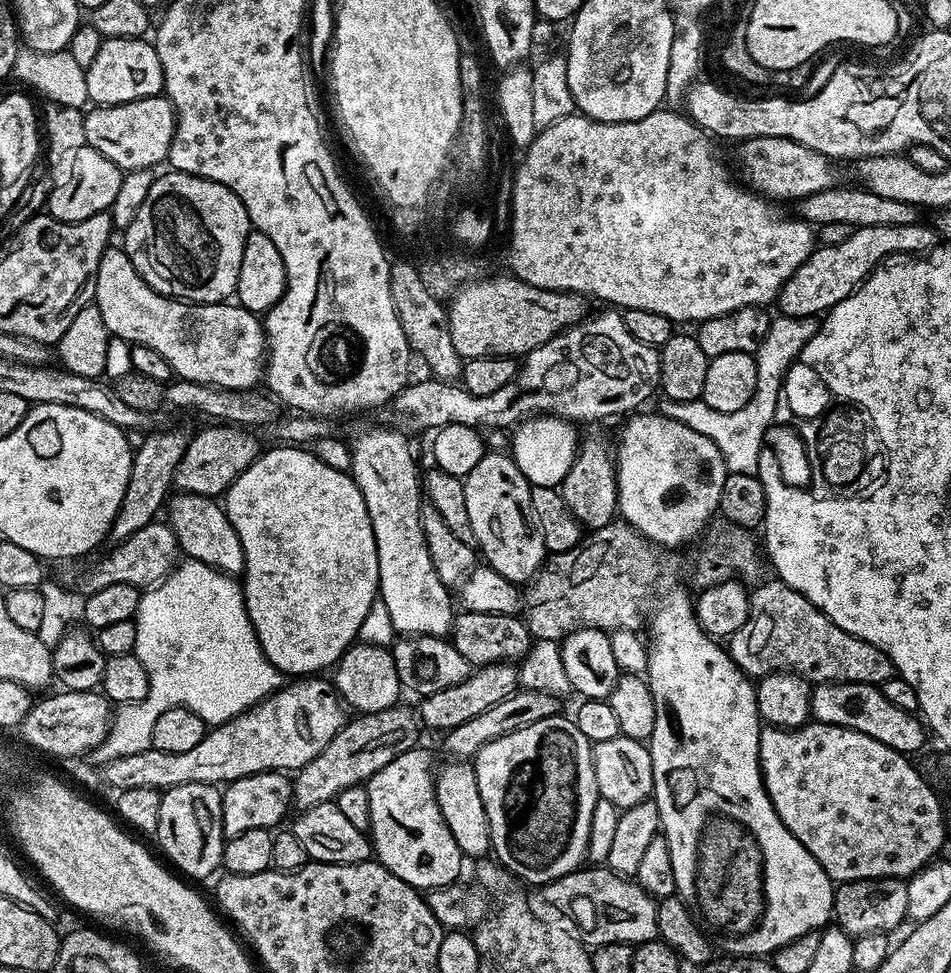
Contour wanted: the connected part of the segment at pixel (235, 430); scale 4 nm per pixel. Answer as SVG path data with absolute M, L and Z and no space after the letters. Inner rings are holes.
M223 422L208 427L212 428L204 428L189 439L186 454L182 454L182 462L178 462L174 484L181 492L220 498L238 476L260 457L262 446L256 441L255 431Z

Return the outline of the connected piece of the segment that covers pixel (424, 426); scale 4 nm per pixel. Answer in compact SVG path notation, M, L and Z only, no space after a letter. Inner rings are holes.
M604 310L608 312L600 312L589 315L587 318L580 321L579 324L565 331L559 332L554 338L550 338L550 342L546 342L542 346L538 346L533 352L528 353L523 357L522 363L516 369L516 377L510 382L506 382L506 386L502 386L502 390L494 390L494 394L486 394L485 396L475 396L465 390L463 386L456 382L445 382L435 378L427 378L428 380L420 380L409 383L400 391L387 405L388 411L387 423L395 428L398 432L405 434L413 434L412 432L428 432L450 426L451 423L461 423L462 426L474 427L479 430L512 430L516 425L521 424L523 420L531 420L534 416L547 414L549 416L558 416L562 420L569 422L577 422L576 420L604 420L607 416L620 416L625 414L635 413L652 395L657 395L660 387L660 353L657 349L646 346L642 342L638 342L638 338L634 338L634 334L630 334L630 330L626 330L624 325L624 317L619 311Z

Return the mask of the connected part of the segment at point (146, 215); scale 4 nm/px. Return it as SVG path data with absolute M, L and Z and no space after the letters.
M165 172L165 176L157 175L154 186L150 186L150 194L146 194L146 202L142 202L134 222L123 229L122 247L140 277L156 292L194 304L227 301L236 290L238 266L242 266L242 246L246 246L250 231L246 206L218 182L185 172Z

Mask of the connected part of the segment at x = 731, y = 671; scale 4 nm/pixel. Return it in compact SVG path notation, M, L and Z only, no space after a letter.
M684 592L670 593L657 606L656 613L653 616L651 613L647 628L648 671L646 679L650 694L654 698L656 717L654 718L654 730L646 741L646 747L652 759L652 791L660 815L660 832L666 838L666 846L670 850L670 866L674 870L676 895L699 917L705 929L713 928L718 935L728 936L732 945L726 948L727 955L771 957L773 952L786 946L786 942L807 932L823 929L833 919L834 881L826 874L826 870L822 870L822 866L810 854L810 850L806 850L806 846L802 846L802 842L798 842L798 838L794 838L794 834L790 834L790 830L786 830L782 818L778 818L778 814L766 794L764 775L760 772L762 721L756 705L755 683L732 661L727 647L723 643L717 642L713 637L707 636L702 630L702 626L696 621L693 597L691 595L688 597Z

